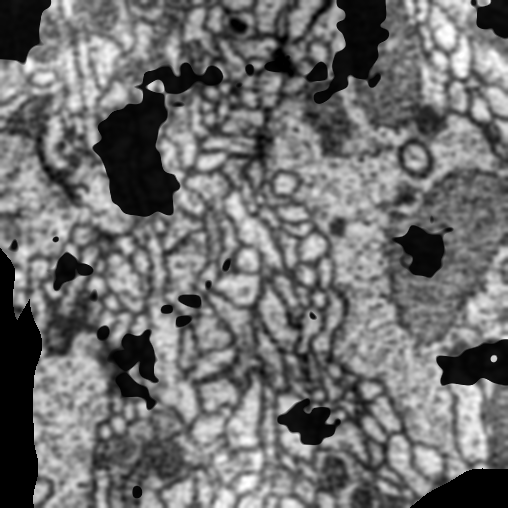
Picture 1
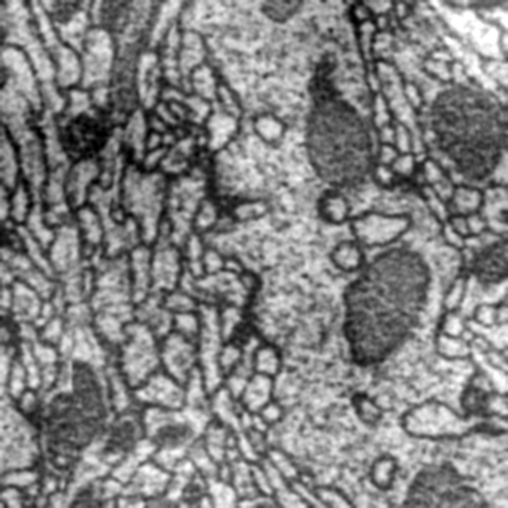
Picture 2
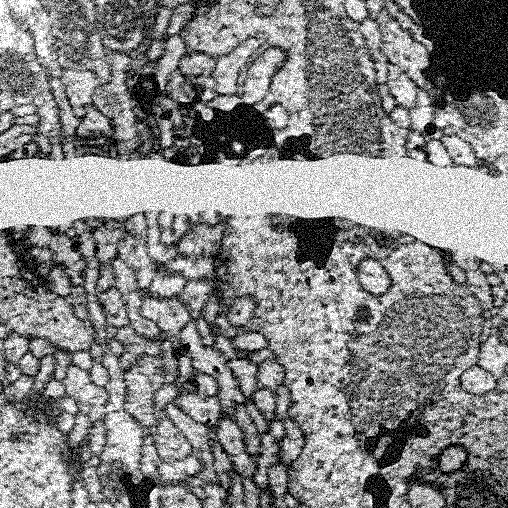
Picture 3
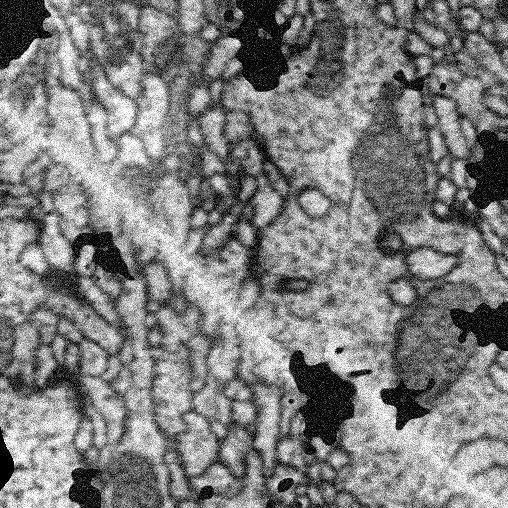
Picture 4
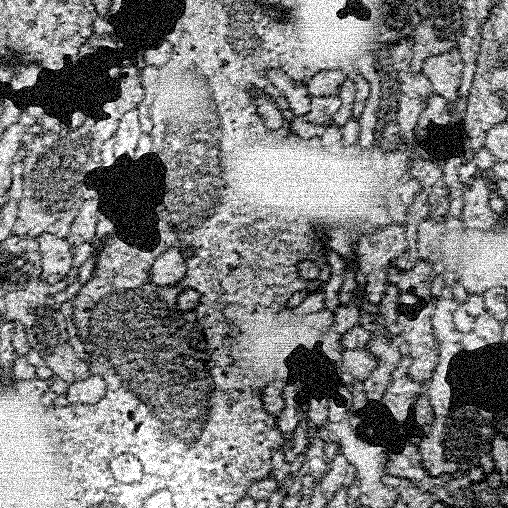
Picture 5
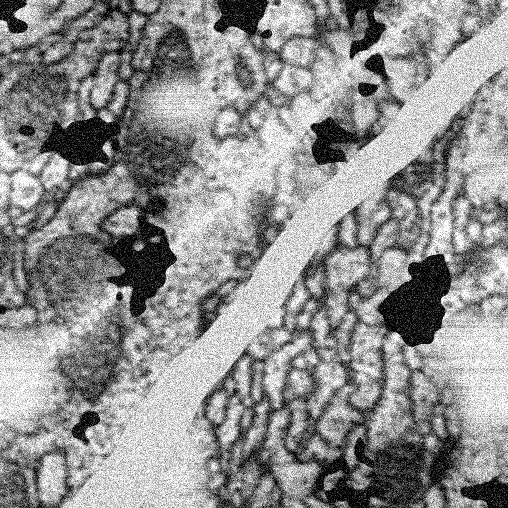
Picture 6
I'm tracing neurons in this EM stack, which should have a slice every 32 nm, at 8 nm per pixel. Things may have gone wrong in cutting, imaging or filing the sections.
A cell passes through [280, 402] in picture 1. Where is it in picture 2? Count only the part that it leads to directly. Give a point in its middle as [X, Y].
[224, 500]

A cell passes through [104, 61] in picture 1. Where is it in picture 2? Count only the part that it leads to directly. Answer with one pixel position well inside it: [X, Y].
[69, 65]

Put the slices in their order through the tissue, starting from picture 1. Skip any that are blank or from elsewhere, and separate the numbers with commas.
1, 3, 5, 6, 4, 2

